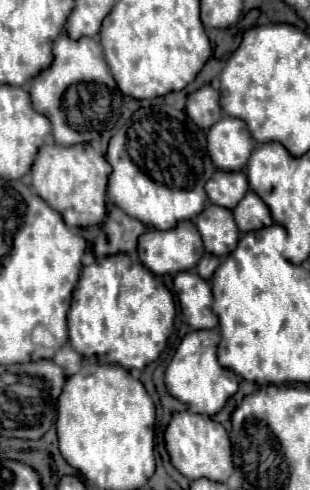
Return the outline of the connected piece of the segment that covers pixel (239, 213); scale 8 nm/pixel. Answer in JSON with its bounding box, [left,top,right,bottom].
[232,191,272,233]

